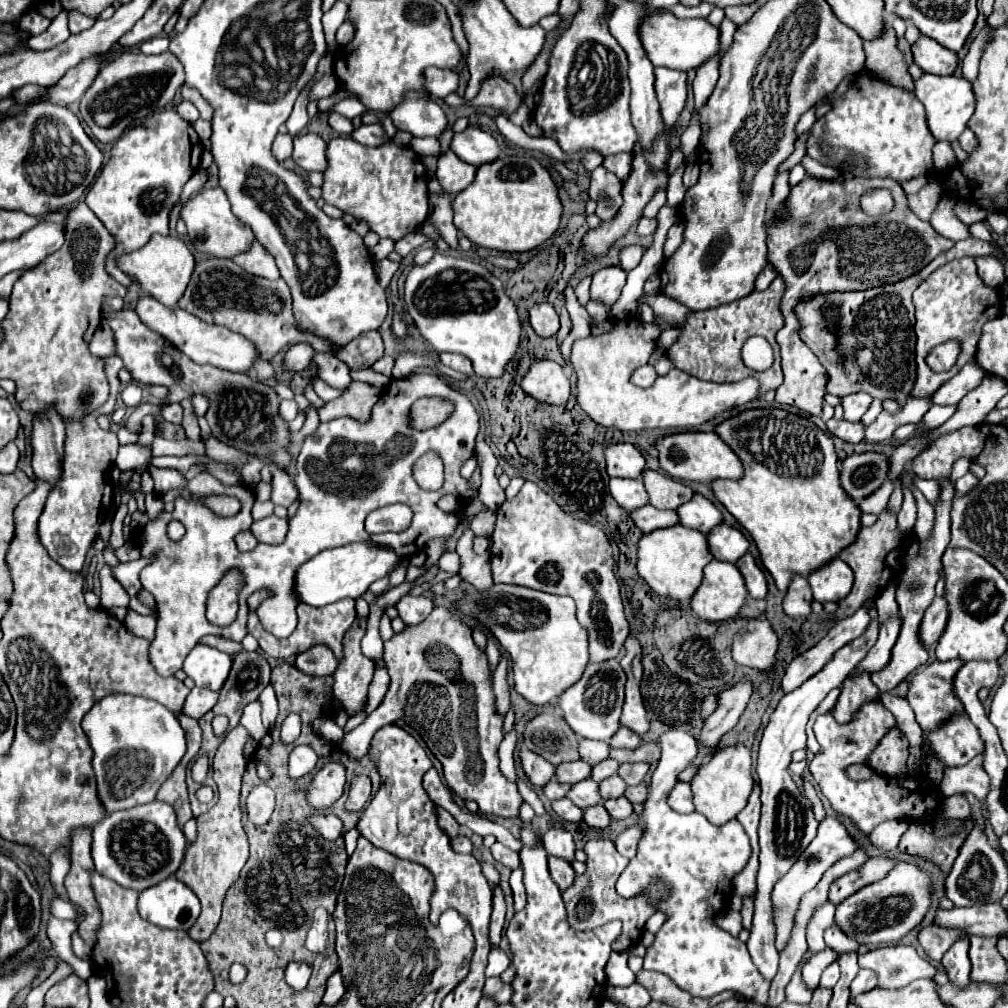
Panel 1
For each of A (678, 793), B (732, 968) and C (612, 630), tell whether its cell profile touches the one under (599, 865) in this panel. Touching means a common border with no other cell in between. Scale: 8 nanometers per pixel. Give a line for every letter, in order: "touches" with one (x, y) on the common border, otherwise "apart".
A: apart
B: touches (618, 879)
C: apart

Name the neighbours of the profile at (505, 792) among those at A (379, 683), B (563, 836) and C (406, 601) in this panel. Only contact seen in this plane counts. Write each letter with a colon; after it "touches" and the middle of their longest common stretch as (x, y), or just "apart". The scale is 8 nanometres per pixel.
A: touches (385, 694)
B: apart
C: touches (421, 621)

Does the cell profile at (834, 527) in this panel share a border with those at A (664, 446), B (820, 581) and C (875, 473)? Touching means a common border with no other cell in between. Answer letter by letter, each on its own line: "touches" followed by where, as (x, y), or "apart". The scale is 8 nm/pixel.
A: touches (736, 454)
B: touches (823, 566)
C: touches (845, 490)

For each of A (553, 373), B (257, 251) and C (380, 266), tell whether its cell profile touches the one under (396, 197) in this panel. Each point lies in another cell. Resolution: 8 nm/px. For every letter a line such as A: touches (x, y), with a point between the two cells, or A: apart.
A: apart
B: apart
C: apart

